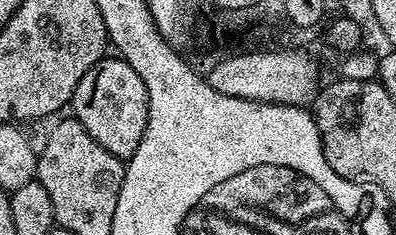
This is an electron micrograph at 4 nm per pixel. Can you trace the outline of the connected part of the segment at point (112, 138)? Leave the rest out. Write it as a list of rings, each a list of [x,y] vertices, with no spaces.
[[[104,58],[95,64],[77,82],[77,90],[73,94],[69,108],[74,119],[85,126],[85,130],[109,154],[120,158],[129,158],[141,146],[141,138],[145,134],[145,126],[149,118],[149,94],[145,90],[145,82],[141,82],[141,74],[133,70],[121,58]]]

